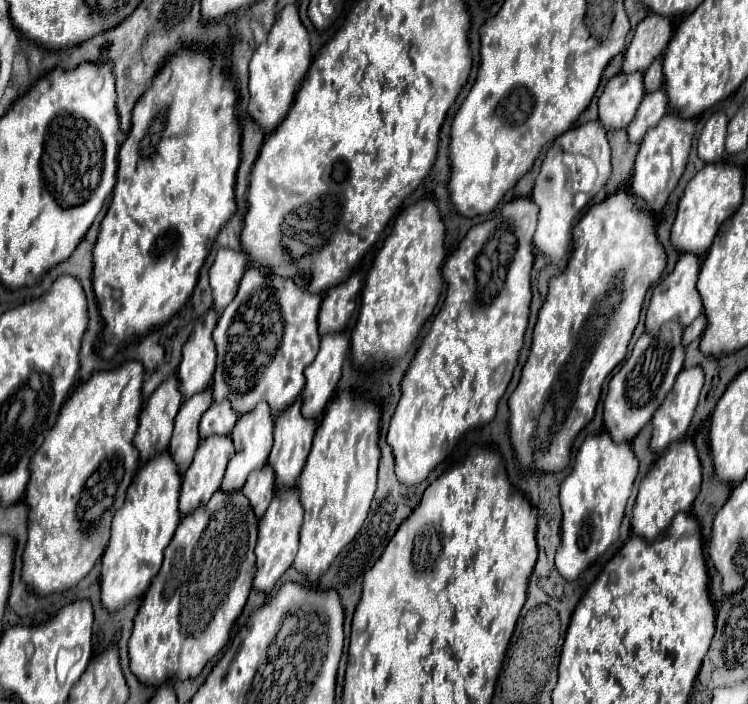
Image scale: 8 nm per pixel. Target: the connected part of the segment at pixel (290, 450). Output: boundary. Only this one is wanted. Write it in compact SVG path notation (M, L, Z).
M298 398L288 410L278 414L278 418L274 422L274 446L272 446L268 464L274 468L274 474L276 474L276 490L278 488L296 488L298 476L302 474L306 456L310 452L310 444L312 444L312 438L316 432L316 422L304 418L300 412L300 406L302 406L302 402Z

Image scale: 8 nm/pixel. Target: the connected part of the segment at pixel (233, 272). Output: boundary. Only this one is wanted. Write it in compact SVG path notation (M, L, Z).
M218 250L216 260L210 268L210 286L214 298L214 310L220 314L230 300L234 300L234 292L238 290L240 278L248 266L248 256L244 252L234 250Z

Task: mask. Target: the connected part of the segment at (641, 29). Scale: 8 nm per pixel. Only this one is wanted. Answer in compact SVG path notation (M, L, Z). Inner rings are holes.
M650 12L636 28L630 46L624 52L622 72L644 72L662 52L672 36L672 20L668 16L658 16Z

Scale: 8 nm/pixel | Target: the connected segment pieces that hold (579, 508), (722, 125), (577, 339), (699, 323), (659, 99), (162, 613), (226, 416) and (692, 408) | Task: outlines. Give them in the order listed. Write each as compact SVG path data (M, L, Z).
M608 432L586 436L582 442L574 468L568 474L568 478L560 486L560 504L562 504L562 532L560 532L560 544L556 550L556 568L560 576L566 580L576 580L582 570L586 570L598 556L602 556L620 536L620 524L626 510L626 502L632 492L632 484L638 474L638 460L630 448L628 442L614 442Z
M714 112L706 122L698 138L698 156L704 162L722 162L724 160L724 140L726 140L728 118L724 112Z
M626 188L592 206L574 226L574 250L570 262L566 270L550 282L548 298L544 300L534 326L530 356L516 390L508 400L510 440L522 474L560 472L570 464L572 442L592 420L604 380L624 360L628 342L640 320L646 290L660 278L664 268L666 252L656 238L654 218Z
M700 314L700 316L690 324L690 326L686 326L684 336L682 336L682 344L684 344L684 346L688 346L692 340L700 338L700 336L702 336L702 332L704 332L704 328L706 328L706 318Z
M656 90L656 92L646 94L642 104L638 106L638 112L636 112L634 120L630 122L628 142L632 142L632 144L642 142L648 128L658 124L658 120L666 114L666 110L668 110L668 100L666 100L664 90Z
M218 490L206 506L182 518L172 542L166 548L164 564L158 576L152 580L134 618L134 630L128 640L130 670L138 676L140 682L148 686L160 686L168 678L196 678L204 670L204 666L228 644L232 624L240 616L252 588L252 578L256 570L256 538L258 520L250 508L248 498L242 492Z
M212 402L210 408L202 414L200 420L200 438L208 438L214 434L230 434L238 416L232 410L230 402Z
M700 366L694 368L684 368L672 390L670 396L660 404L660 408L654 412L652 418L652 438L650 438L650 448L660 454L664 452L672 442L680 440L696 412L700 390L704 384L704 372Z

